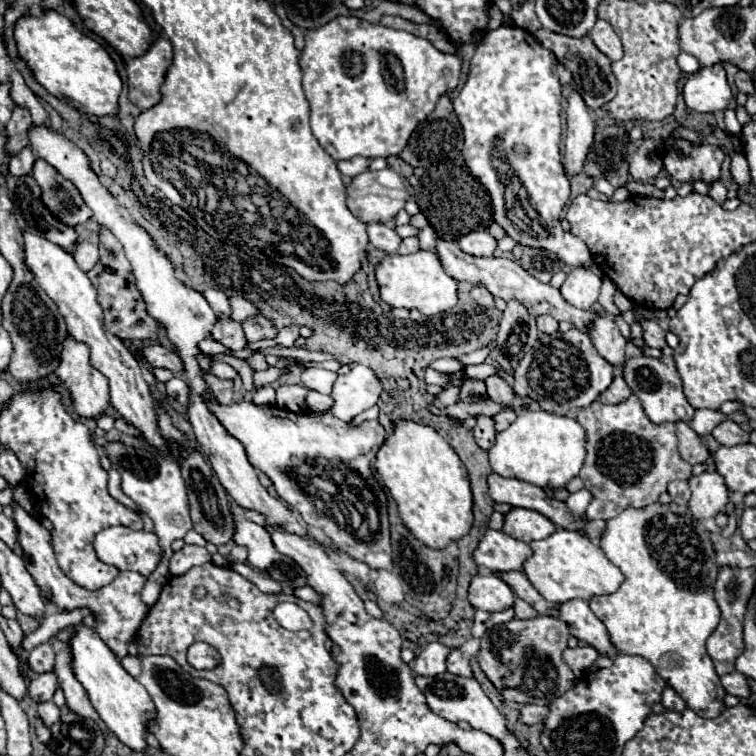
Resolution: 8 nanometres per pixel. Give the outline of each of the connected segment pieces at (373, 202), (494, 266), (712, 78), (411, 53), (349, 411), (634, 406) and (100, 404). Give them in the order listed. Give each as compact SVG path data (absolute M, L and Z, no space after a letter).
M367 170L347 186L347 206L363 222L387 222L409 200L405 180L393 170Z
M437 240L437 254L439 254L439 260L445 268L445 272L449 276L453 276L455 280L459 282L471 282L471 284L479 284L479 286L485 286L493 296L499 296L503 298L505 302L511 300L511 298L517 298L521 300L533 314L549 314L553 316L555 320L569 320L575 324L575 328L579 330L585 330L585 326L591 322L591 312L585 312L585 310L577 310L573 308L571 304L565 302L565 298L561 296L561 292L557 288L551 288L549 284L543 284L539 280L535 280L529 272L525 272L521 268L519 262L515 260L507 260L507 258L477 258L477 256L469 256L465 254L457 242L447 242L447 240Z
M723 64L701 66L683 86L685 104L695 112L725 112L733 100Z
M349 16L335 18L329 24L305 32L305 48L299 58L303 70L303 90L311 104L311 132L333 160L349 160L355 156L377 158L399 154L415 126L427 118L441 94L453 90L459 82L461 58L439 52L429 40L371 24Z
M353 364L351 370L339 376L333 384L333 408L331 414L339 420L351 422L357 414L369 410L377 404L383 392L383 384L375 378L375 372L369 366Z
M635 396L615 406L595 400L579 412L577 422L587 430L587 458L579 478L593 494L585 512L589 520L615 518L615 514L627 510L627 506L635 510L651 506L667 492L669 482L691 478L693 466L685 462L677 450L675 424L653 424Z
M67 336L63 340L61 362L59 362L59 368L55 370L55 374L65 384L67 392L73 400L73 410L77 414L81 414L85 418L97 418L109 406L107 378L103 378L103 374L99 374L99 370L95 370L89 364L89 350L87 350L87 346L83 346L83 342L75 342L75 338L71 338L71 336Z

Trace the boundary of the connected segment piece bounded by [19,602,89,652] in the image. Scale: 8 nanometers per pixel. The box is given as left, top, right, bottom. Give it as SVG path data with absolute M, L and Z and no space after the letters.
M47 602L47 610L45 610L45 622L29 636L25 636L19 644L21 652L31 652L35 646L49 642L49 638L53 638L61 628L69 626L69 624L77 624L81 622L85 616L89 614L89 610L71 610L71 612L59 612L57 606L53 606L51 602Z

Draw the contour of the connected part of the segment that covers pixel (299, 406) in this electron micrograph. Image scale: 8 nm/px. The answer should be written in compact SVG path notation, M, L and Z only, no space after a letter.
M281 386L277 388L277 406L291 412L303 412L305 396L307 390L303 386Z

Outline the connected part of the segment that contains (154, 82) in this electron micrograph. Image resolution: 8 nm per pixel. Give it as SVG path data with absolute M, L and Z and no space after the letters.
M159 38L151 44L151 48L127 62L127 78L129 78L129 100L139 110L149 110L151 106L163 100L161 86L167 78L167 70L173 62L171 42L167 38Z

